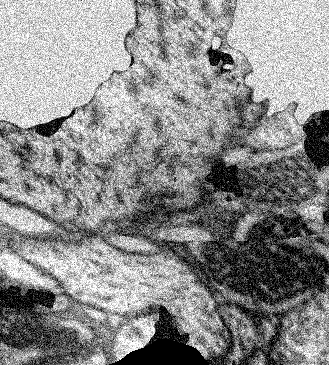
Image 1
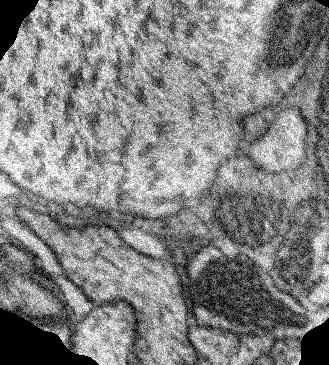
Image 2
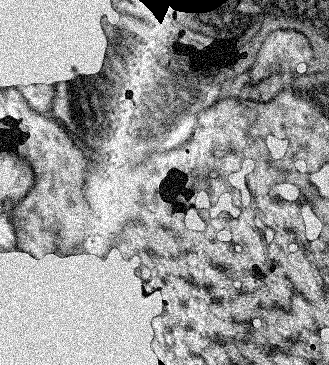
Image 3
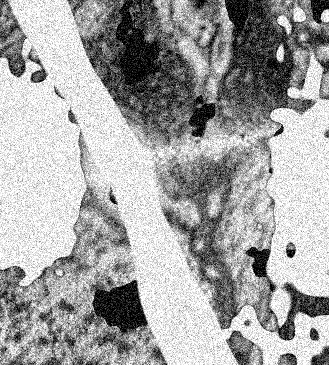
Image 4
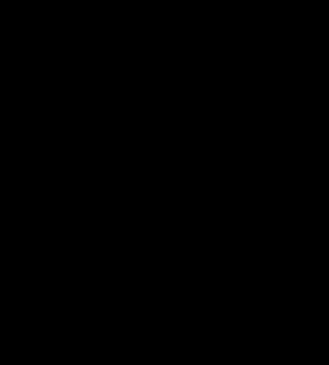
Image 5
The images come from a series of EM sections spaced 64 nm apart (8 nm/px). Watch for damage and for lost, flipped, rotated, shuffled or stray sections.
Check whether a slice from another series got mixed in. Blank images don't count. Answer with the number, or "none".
none

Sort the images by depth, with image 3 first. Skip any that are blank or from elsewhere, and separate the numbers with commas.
3, 2, 1, 4

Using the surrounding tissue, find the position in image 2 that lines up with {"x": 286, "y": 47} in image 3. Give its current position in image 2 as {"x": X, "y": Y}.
{"x": 298, "y": 133}

